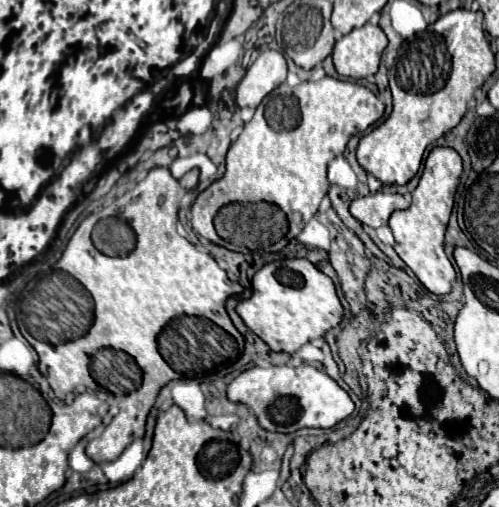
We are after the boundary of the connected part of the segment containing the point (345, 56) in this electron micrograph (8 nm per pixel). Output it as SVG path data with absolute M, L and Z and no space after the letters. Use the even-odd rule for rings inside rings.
M366 23L360 29L352 29L348 35L340 37L332 51L332 61L342 77L366 79L378 71L380 55L388 39L378 25Z

